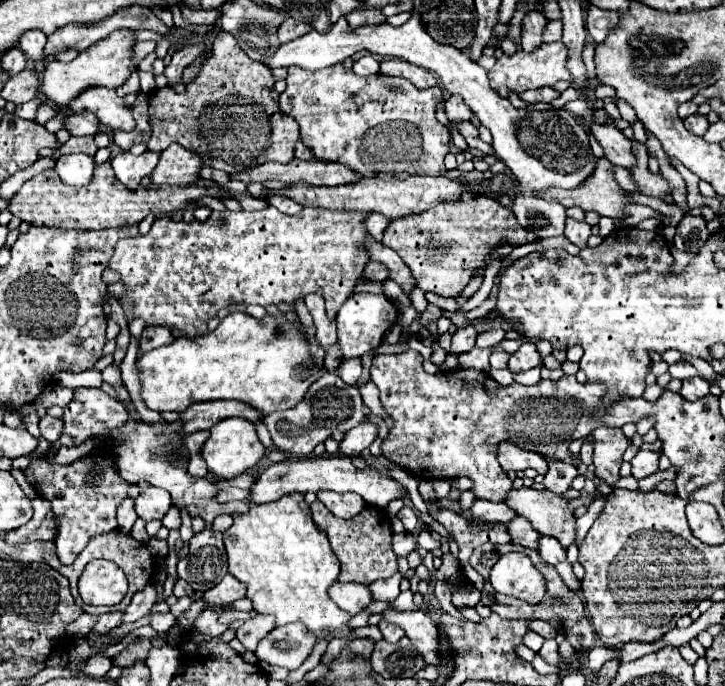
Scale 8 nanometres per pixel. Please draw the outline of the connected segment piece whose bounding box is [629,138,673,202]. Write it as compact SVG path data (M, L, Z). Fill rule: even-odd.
M631 138L631 146L633 146L633 156L635 156L635 166L629 170L631 178L637 186L637 192L647 196L647 198L657 198L657 200L667 200L671 198L671 184L661 176L661 174L651 174L647 168L647 150L645 144L637 142L635 138Z

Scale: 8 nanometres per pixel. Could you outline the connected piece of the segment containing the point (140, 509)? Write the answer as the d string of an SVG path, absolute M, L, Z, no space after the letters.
M153 486L145 488L135 500L137 516L141 516L147 522L155 520L155 518L163 518L169 508L171 508L169 492L161 490L161 488L153 488Z

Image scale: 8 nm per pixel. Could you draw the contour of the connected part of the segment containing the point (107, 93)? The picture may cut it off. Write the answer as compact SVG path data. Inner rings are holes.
M101 88L89 90L77 98L77 102L69 104L71 110L89 110L101 118L101 124L109 130L133 130L135 128L135 118L133 118L133 108L125 104L125 98L119 96L111 88Z

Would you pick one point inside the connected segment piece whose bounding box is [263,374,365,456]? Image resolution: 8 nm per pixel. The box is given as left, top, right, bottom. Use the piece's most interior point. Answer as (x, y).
(330, 405)

